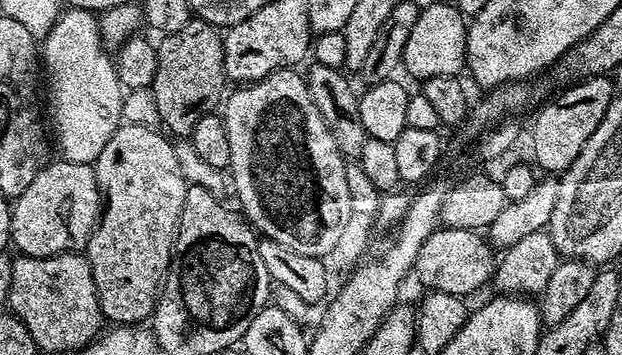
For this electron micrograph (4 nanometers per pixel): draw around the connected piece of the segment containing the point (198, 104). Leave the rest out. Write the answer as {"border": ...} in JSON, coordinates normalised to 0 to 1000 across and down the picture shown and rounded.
{"border":[[[307,54],[294,87],[264,96],[257,115],[251,130],[254,186],[244,239],[256,335],[267,377],[285,392],[304,392],[314,369],[314,346],[357,293],[365,242],[362,110],[350,73]]]}

